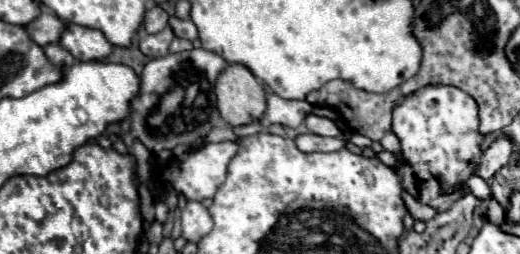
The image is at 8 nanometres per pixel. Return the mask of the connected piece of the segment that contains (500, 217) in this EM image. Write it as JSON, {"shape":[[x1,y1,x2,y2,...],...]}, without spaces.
{"shape":[[494,199,487,203,487,214,488,220,495,225,499,226,504,222,504,208]]}

